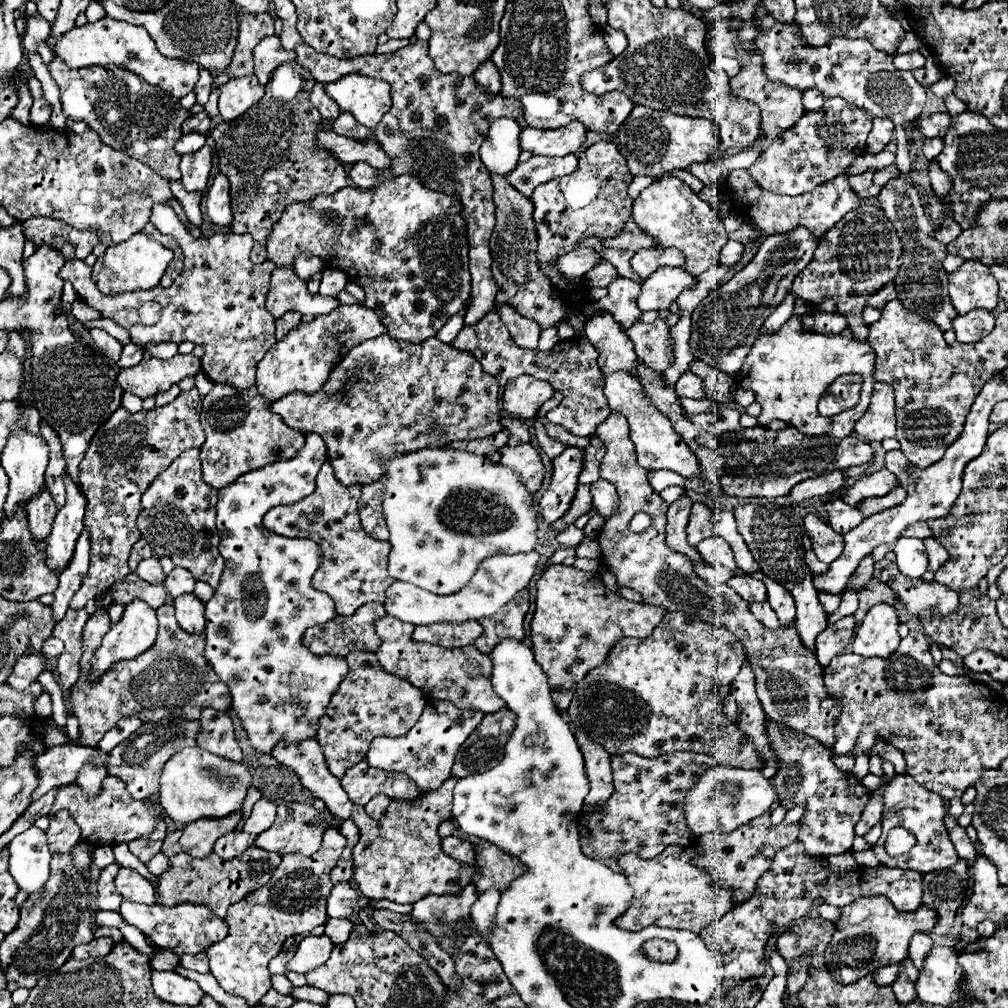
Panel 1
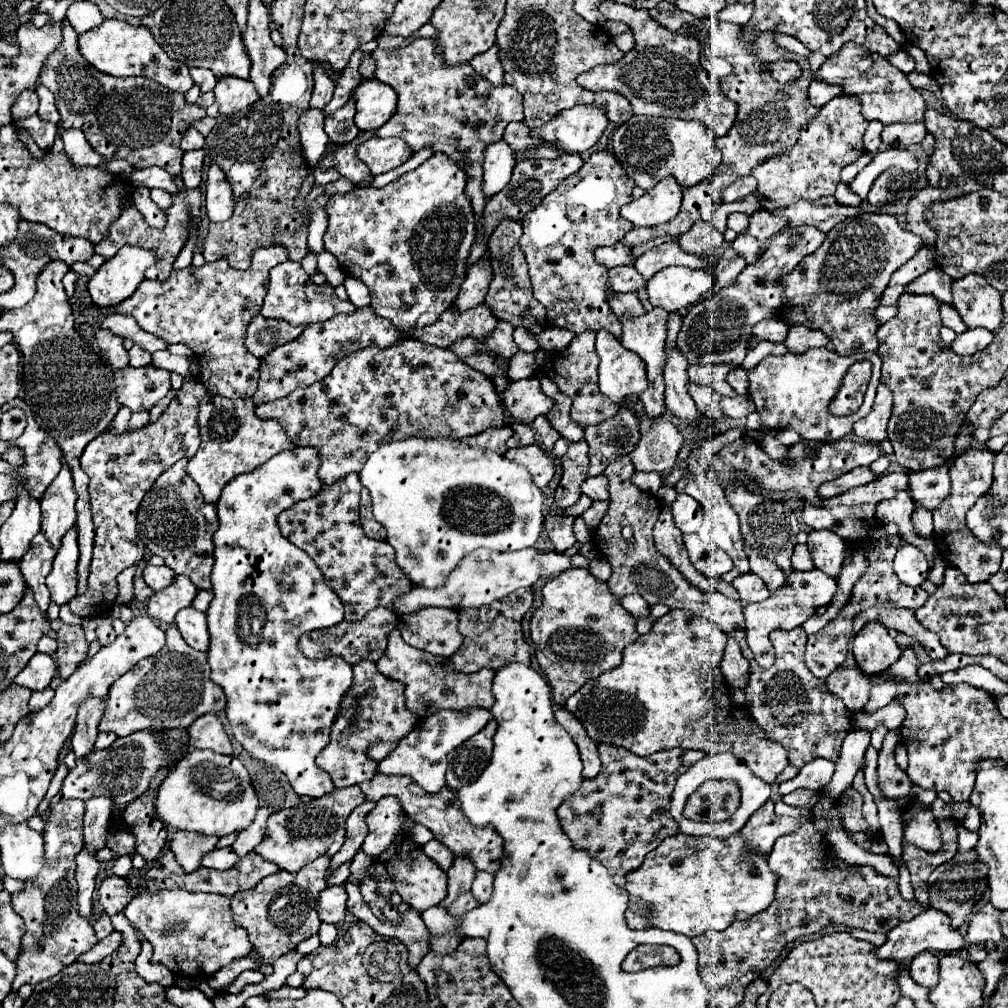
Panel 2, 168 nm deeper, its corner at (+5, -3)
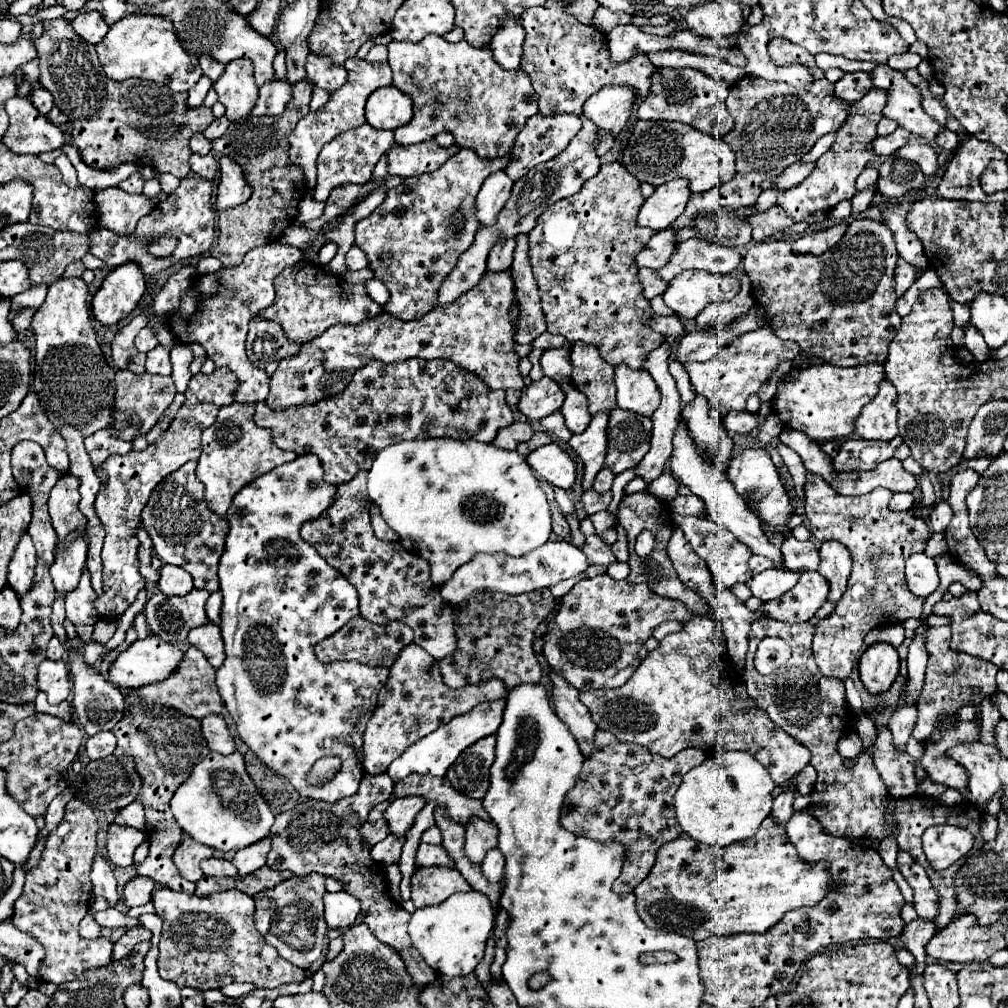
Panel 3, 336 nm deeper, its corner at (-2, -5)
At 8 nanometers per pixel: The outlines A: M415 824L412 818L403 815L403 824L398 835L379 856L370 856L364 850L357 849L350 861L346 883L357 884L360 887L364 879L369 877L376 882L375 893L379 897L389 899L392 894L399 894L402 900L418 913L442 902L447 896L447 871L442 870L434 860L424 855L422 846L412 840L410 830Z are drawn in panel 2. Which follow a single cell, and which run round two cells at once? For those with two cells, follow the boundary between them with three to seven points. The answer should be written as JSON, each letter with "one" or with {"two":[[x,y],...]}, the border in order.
{"A":"one"}

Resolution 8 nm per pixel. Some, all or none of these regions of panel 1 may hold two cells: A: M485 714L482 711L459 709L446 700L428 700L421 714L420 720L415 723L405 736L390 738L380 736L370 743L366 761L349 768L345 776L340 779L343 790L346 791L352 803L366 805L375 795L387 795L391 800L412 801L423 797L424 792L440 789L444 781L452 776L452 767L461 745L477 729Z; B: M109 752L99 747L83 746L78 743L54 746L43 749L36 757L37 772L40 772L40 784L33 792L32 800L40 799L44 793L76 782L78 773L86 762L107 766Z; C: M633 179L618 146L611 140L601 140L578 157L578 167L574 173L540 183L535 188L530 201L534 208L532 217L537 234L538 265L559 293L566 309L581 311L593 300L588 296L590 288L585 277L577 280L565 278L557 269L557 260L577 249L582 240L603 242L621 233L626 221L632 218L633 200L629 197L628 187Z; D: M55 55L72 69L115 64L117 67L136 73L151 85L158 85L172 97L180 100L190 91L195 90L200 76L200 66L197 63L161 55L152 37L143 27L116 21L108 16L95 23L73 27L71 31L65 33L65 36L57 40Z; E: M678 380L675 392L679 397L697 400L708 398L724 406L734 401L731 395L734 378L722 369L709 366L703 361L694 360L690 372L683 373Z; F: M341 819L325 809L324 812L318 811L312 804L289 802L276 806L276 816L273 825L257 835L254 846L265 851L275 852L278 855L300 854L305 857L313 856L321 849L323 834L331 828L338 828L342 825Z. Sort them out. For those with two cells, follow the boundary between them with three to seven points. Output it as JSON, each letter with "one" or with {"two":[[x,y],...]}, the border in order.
{"A":{"two":[[366,761],[369,765],[376,768],[404,772],[423,792]]},"B":"one","C":"one","D":"one","E":{"two":[[690,372],[694,372],[701,379],[705,394],[708,397]]},"F":"one"}

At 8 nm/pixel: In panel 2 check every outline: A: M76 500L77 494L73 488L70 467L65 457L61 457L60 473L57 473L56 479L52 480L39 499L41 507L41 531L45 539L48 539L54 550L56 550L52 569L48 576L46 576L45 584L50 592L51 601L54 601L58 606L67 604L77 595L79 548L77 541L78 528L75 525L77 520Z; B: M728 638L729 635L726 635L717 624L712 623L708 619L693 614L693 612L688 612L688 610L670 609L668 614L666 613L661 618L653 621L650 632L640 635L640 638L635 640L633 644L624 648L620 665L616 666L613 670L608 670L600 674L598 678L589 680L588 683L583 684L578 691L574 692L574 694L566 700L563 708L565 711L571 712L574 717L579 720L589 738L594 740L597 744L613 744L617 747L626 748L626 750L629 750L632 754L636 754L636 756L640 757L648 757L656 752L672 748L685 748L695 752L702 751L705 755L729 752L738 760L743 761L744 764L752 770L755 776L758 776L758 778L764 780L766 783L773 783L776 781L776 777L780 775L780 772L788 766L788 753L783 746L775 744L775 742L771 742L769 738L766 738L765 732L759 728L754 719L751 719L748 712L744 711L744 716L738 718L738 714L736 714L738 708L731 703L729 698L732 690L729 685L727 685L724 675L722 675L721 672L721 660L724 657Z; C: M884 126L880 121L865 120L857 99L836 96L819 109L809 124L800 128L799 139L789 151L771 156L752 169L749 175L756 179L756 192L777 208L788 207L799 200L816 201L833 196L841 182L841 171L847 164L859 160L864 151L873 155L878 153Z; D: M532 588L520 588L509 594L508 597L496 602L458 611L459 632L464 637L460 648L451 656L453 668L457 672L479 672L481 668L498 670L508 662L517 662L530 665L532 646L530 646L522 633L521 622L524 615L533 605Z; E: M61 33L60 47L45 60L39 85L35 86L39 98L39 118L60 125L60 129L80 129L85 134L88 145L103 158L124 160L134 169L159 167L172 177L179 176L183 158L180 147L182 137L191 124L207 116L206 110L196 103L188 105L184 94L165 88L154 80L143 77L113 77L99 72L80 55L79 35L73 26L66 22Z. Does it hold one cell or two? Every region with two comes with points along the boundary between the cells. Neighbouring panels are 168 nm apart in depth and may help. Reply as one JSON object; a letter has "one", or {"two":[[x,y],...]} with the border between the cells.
{"A":{"two":[[75,525],[63,534],[56,550]]},"B":"one","C":{"two":[[869,121],[862,137],[865,150]]},"D":"one","E":{"two":[[39,83],[51,91],[60,117],[59,124]]}}

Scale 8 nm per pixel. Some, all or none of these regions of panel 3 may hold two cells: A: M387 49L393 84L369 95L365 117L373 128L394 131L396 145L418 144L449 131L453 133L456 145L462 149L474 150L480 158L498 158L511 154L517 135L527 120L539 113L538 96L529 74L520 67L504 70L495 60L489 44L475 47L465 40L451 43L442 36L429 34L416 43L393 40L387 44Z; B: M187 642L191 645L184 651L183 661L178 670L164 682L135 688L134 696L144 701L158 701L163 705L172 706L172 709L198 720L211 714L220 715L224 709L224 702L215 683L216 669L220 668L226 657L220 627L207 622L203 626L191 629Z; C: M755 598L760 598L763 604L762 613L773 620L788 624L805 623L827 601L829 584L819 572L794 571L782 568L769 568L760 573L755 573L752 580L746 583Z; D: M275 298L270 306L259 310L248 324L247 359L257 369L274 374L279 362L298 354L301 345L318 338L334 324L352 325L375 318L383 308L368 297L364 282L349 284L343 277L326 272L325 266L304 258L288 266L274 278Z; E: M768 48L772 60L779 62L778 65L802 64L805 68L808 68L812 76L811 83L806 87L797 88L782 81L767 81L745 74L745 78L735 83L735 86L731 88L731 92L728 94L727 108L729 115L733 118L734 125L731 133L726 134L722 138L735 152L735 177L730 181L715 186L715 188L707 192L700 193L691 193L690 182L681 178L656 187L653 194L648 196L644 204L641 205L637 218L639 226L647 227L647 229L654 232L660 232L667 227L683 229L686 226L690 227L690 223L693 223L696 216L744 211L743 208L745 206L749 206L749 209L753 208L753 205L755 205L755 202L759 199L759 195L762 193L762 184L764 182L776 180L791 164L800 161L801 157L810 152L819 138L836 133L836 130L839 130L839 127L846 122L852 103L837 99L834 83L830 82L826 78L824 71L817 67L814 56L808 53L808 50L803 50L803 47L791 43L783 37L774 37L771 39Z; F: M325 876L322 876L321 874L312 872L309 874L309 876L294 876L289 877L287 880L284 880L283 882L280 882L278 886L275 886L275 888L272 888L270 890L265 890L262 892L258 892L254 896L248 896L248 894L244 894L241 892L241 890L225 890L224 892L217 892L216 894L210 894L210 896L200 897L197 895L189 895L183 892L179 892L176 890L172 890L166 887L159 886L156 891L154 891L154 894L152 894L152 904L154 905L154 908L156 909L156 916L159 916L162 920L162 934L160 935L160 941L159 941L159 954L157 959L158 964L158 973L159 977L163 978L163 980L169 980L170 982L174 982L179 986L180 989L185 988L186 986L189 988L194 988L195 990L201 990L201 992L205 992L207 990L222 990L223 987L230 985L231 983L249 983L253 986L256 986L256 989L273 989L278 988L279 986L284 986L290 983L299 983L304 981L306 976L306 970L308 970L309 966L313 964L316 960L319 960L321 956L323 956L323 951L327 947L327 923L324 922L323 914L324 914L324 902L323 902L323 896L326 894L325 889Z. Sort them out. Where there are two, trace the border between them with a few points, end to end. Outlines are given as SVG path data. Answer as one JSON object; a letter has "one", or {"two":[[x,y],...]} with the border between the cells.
{"A":{"two":[[392,85],[411,98],[413,108],[412,118],[407,123],[393,130]]},"B":{"two":[[191,645],[194,645],[216,668]]},"C":{"two":[[802,571],[796,583],[781,596],[763,603]]},"D":{"two":[[257,315],[274,321],[290,341],[300,345]]},"E":{"two":[[692,193],[688,197],[680,216],[671,226]]},"F":{"two":[[253,896],[255,908],[252,917],[256,929],[285,959],[305,971]]}}

